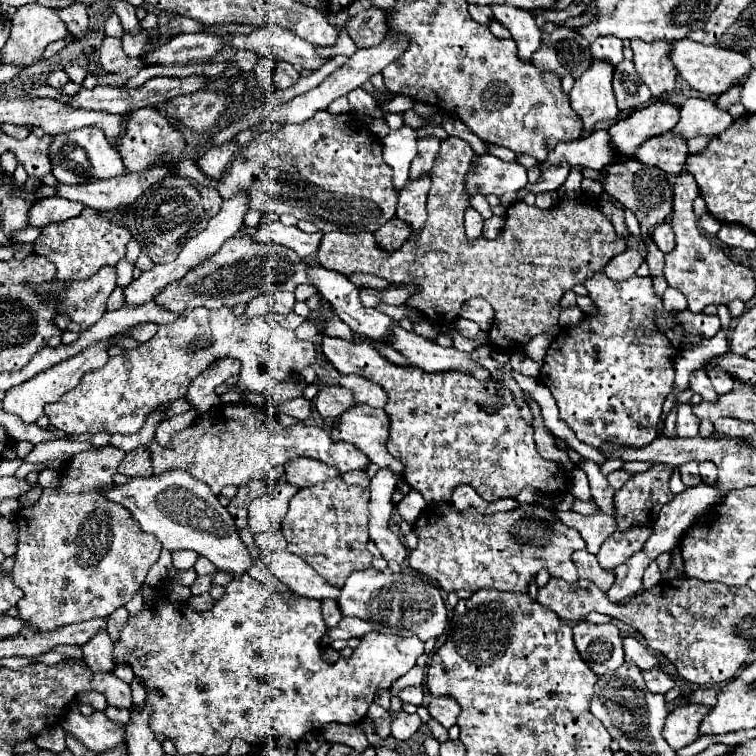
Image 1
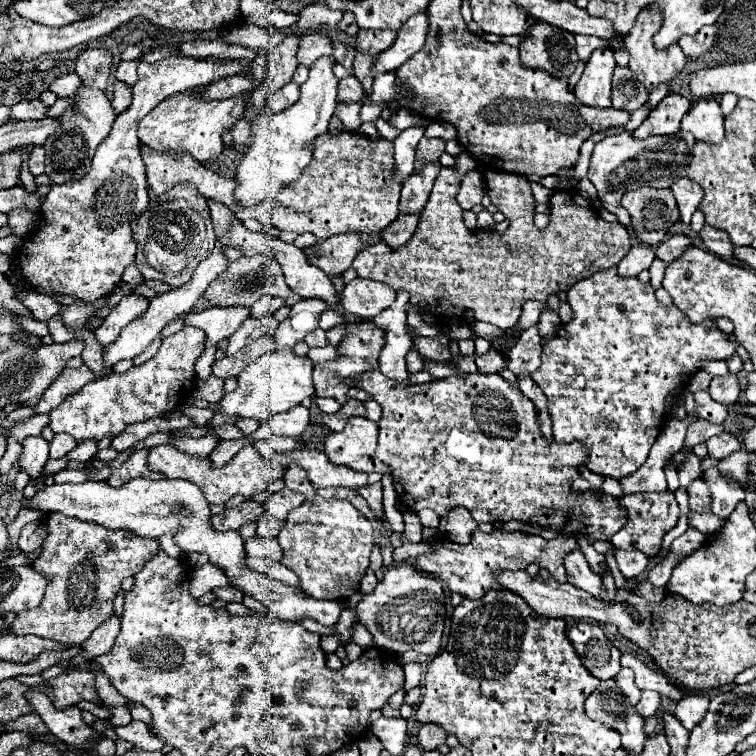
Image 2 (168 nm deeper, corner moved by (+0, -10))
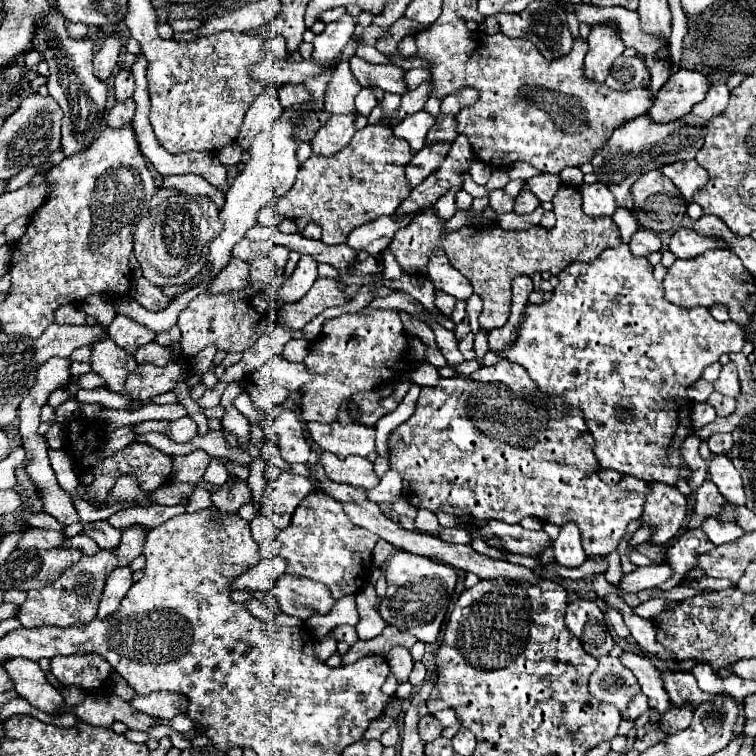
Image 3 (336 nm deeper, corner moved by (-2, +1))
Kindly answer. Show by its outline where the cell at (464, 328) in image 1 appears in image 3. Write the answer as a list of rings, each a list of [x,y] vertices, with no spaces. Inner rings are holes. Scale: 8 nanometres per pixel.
[[[467,333],[461,341],[459,341],[459,351],[463,353],[463,357],[469,361],[469,359],[475,359],[475,353],[473,353],[473,333]]]

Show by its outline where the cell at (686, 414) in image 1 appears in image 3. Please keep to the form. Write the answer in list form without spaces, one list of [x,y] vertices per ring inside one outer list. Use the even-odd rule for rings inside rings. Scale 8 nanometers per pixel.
[[[695,403],[693,409],[691,409],[691,425],[693,425],[693,431],[701,431],[707,423],[713,423],[717,419],[715,415],[715,409],[709,405],[709,403]]]

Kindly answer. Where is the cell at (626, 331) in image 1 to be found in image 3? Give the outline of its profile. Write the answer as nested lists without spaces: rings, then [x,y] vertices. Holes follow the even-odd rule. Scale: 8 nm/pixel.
[[[621,243],[619,247],[615,249],[607,249],[603,251],[595,261],[591,263],[573,263],[571,267],[563,269],[559,273],[559,285],[555,287],[553,291],[553,297],[549,301],[543,301],[541,305],[529,305],[527,311],[525,311],[525,317],[519,325],[519,333],[517,333],[517,343],[511,345],[509,349],[497,353],[513,363],[519,363],[521,367],[527,369],[527,373],[531,375],[531,379],[539,385],[539,389],[543,393],[551,393],[551,397],[563,397],[563,401],[567,401],[569,407],[579,407],[581,413],[583,413],[583,419],[585,419],[585,425],[587,429],[593,433],[593,439],[595,439],[595,457],[601,465],[601,469],[615,469],[623,475],[635,475],[647,483],[653,483],[653,481],[661,481],[661,483],[667,483],[667,485],[675,485],[679,477],[685,477],[689,475],[687,467],[681,463],[681,455],[679,455],[679,449],[681,449],[681,443],[687,435],[693,433],[691,429],[691,419],[689,419],[689,411],[691,411],[691,403],[687,401],[687,387],[691,383],[695,383],[703,369],[715,361],[719,361],[719,357],[723,353],[729,353],[729,351],[741,351],[745,345],[745,337],[739,329],[737,323],[733,321],[727,321],[727,323],[721,323],[721,321],[715,321],[709,313],[707,307],[693,307],[693,309],[683,309],[679,305],[671,305],[671,301],[667,301],[663,297],[663,285],[659,281],[653,279],[653,267],[651,263],[645,259],[645,257],[635,257],[631,255],[629,251],[629,245]]]

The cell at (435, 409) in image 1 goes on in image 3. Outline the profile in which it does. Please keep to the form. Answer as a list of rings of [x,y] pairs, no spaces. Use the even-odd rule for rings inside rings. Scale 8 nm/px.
[[[501,361],[497,365],[491,367],[483,367],[479,373],[489,371],[489,373],[511,373],[511,387],[503,385],[503,383],[483,383],[483,381],[475,381],[463,375],[455,375],[455,377],[441,377],[439,383],[435,387],[423,387],[419,401],[415,405],[415,413],[401,423],[395,431],[391,431],[389,435],[389,455],[391,455],[391,469],[397,471],[403,479],[403,499],[407,503],[411,503],[417,509],[429,509],[433,513],[437,513],[439,509],[451,515],[471,515],[475,519],[499,519],[505,523],[519,523],[523,517],[537,517],[541,521],[549,521],[555,525],[565,525],[567,521],[573,521],[579,531],[581,531],[581,541],[583,541],[583,549],[585,553],[591,555],[607,555],[609,551],[617,549],[619,541],[625,537],[627,533],[627,525],[635,519],[641,517],[643,513],[643,505],[645,505],[645,497],[643,493],[637,491],[623,491],[617,485],[613,485],[613,489],[603,483],[597,477],[599,471],[599,463],[595,461],[593,455],[593,447],[595,441],[591,437],[591,431],[587,429],[583,415],[579,409],[573,407],[565,407],[563,401],[559,397],[549,397],[545,393],[541,393],[535,385],[535,381],[531,381],[531,377],[527,375],[527,371],[521,365],[515,365],[511,361]]]

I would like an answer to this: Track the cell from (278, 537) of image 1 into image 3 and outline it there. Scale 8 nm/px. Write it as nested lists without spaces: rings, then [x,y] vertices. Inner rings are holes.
[[[261,513],[249,523],[249,527],[251,527],[251,535],[253,535],[253,539],[261,545],[261,543],[269,543],[269,541],[273,541],[275,539],[275,535],[277,535],[277,529],[273,527],[273,523],[267,519],[267,517],[263,517]]]

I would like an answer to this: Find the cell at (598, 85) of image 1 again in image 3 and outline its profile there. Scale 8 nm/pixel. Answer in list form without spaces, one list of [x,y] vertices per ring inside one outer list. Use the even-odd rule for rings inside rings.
[[[611,23],[595,25],[591,29],[591,35],[587,37],[589,51],[585,55],[583,71],[589,81],[603,83],[607,79],[607,73],[613,65],[613,61],[623,53],[623,43],[617,35],[617,29]]]

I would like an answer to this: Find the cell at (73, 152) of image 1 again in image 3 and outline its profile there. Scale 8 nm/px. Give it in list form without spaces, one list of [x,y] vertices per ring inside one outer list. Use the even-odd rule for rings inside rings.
[[[51,9],[47,21],[43,21],[35,31],[33,47],[43,51],[43,59],[49,63],[49,95],[59,103],[63,111],[61,151],[65,153],[65,157],[83,153],[103,131],[103,113],[107,103],[107,85],[95,77],[91,65],[95,55],[93,43],[87,39],[71,39],[67,35],[65,17],[57,9]]]

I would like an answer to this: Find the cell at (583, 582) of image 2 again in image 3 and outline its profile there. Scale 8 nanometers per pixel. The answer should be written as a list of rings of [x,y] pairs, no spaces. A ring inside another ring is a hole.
[[[567,523],[561,527],[559,537],[553,541],[555,545],[555,561],[563,567],[581,567],[587,561],[587,555],[581,547],[579,529],[575,523]]]

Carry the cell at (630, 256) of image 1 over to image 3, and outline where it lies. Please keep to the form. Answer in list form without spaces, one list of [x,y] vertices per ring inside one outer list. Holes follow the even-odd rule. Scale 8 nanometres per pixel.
[[[647,229],[635,231],[629,241],[629,249],[635,257],[647,257],[649,253],[661,251],[661,247],[663,247],[661,239],[653,231],[647,231]]]

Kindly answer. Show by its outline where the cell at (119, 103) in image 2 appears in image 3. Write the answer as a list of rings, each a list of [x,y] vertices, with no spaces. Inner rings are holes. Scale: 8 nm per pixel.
[[[133,99],[131,101],[117,101],[107,115],[107,125],[121,127],[123,123],[133,119],[133,113],[135,113],[135,101]]]

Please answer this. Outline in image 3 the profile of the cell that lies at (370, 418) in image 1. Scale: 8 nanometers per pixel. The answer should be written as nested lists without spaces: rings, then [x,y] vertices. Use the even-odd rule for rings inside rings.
[[[307,423],[307,429],[313,437],[313,441],[323,449],[339,459],[345,459],[349,455],[369,457],[369,453],[375,451],[375,427],[351,423],[351,425],[339,425],[335,423]]]

